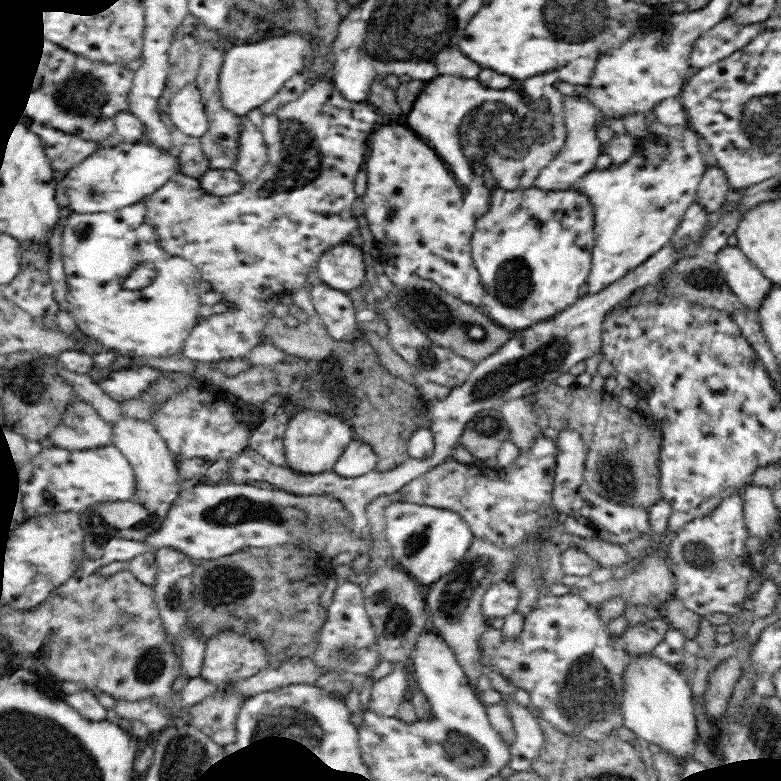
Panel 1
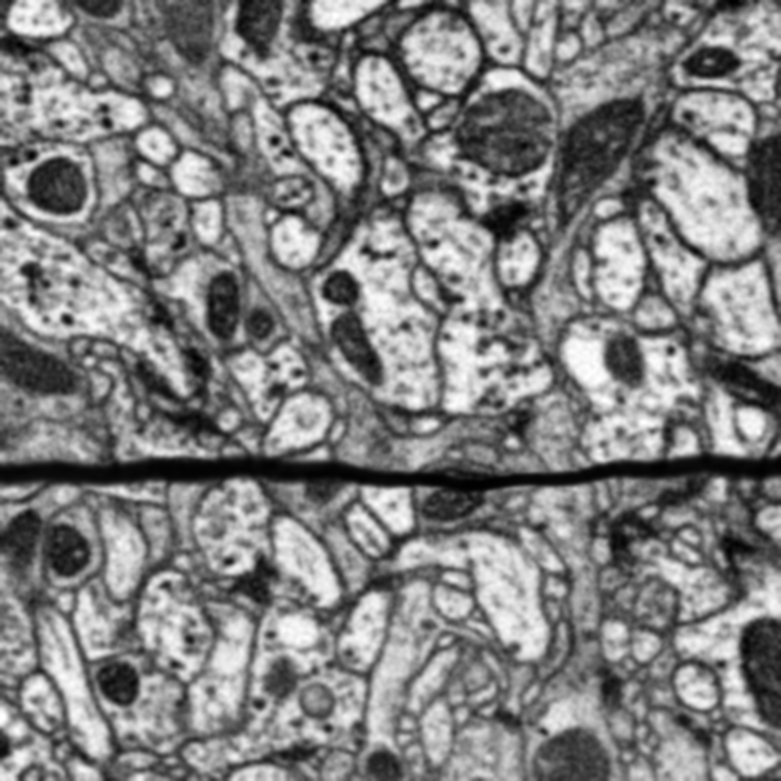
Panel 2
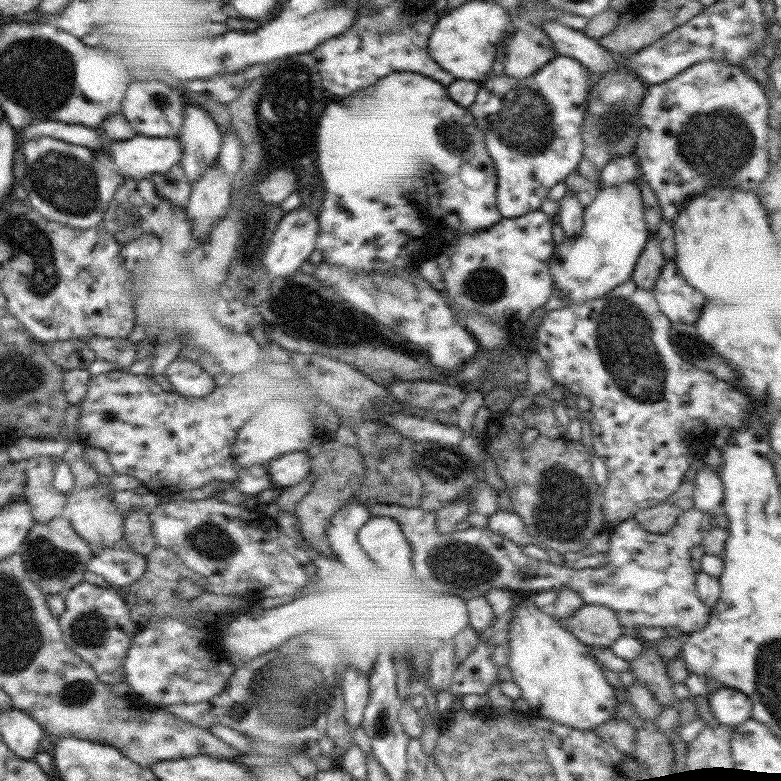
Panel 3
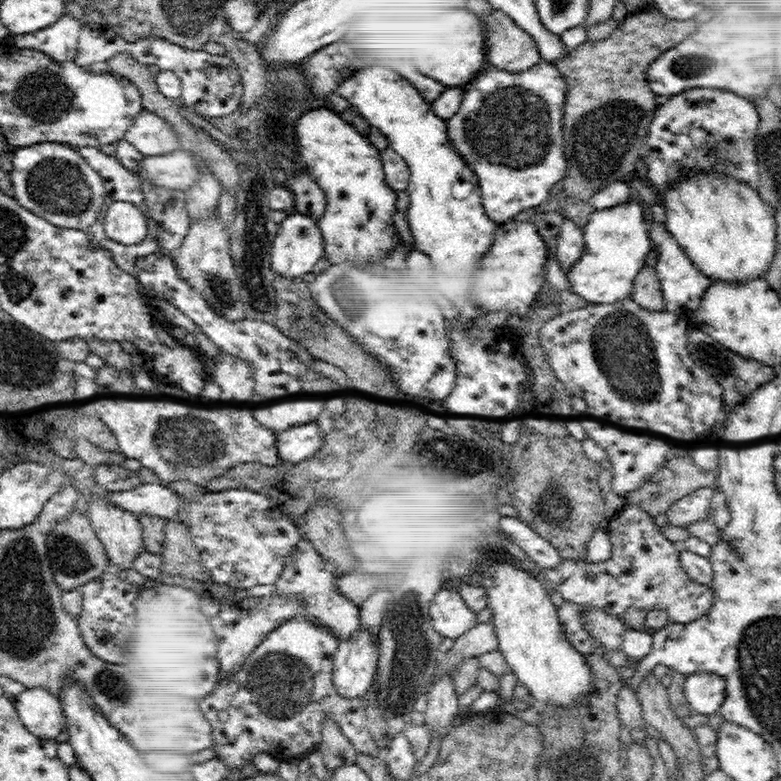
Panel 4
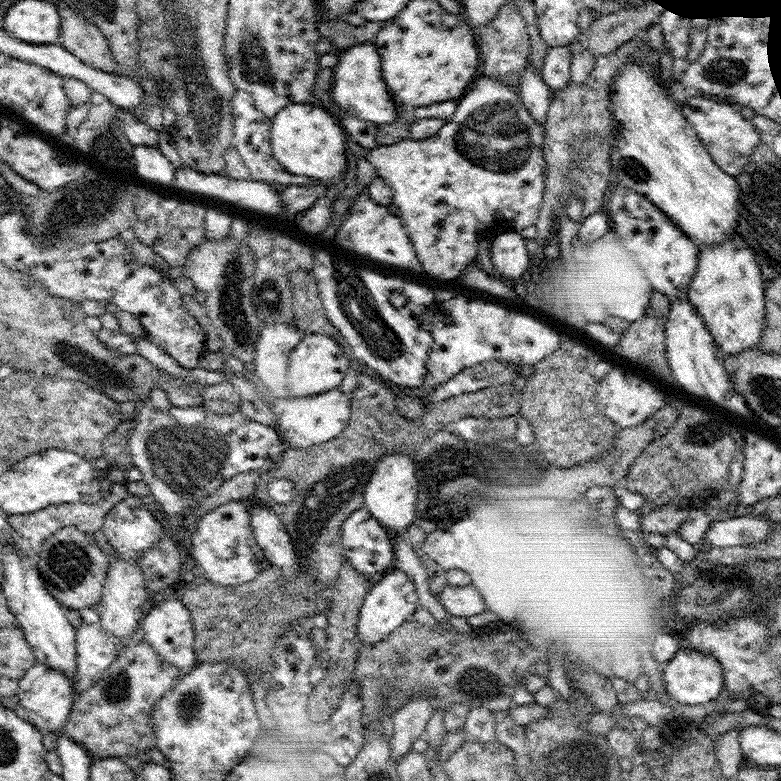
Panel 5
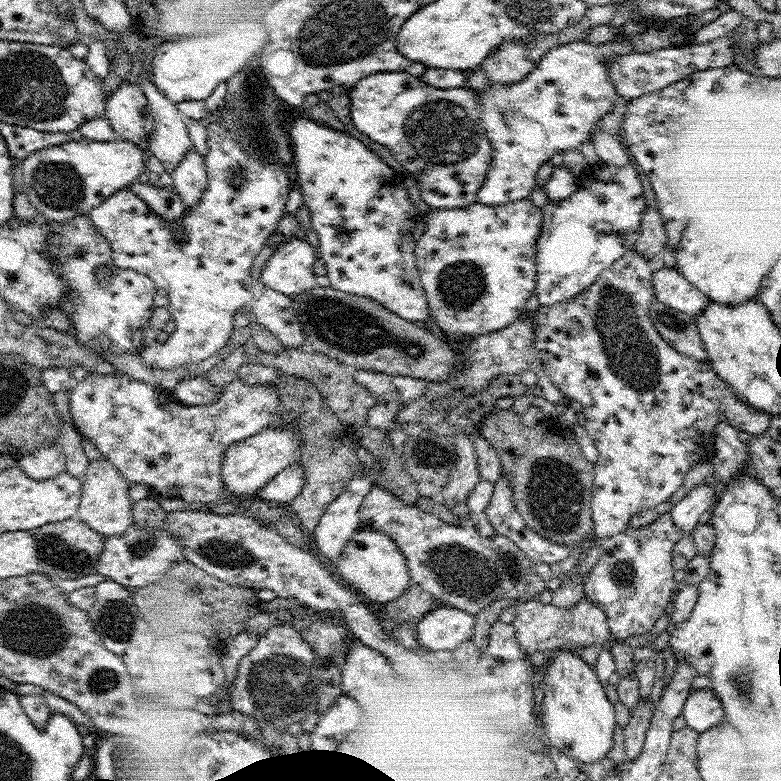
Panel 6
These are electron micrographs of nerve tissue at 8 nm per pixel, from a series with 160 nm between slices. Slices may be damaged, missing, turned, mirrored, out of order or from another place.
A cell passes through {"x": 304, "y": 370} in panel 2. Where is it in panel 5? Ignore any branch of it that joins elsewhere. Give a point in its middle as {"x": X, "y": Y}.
{"x": 275, "y": 343}

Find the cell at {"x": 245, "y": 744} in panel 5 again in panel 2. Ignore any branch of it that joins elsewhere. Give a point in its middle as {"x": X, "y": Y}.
{"x": 214, "y": 703}

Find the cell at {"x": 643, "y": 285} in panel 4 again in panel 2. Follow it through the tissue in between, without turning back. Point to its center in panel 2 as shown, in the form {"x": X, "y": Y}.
{"x": 653, "y": 313}

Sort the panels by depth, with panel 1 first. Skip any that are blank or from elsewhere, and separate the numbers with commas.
1, 6, 3, 4, 2, 5

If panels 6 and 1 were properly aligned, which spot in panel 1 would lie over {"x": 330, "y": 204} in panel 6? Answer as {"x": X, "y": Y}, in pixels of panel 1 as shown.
{"x": 384, "y": 200}

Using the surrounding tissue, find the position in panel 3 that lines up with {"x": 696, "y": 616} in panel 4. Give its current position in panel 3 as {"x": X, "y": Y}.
{"x": 707, "y": 627}

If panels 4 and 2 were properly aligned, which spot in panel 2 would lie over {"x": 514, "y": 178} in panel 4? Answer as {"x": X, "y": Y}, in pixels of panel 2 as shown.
{"x": 514, "y": 181}

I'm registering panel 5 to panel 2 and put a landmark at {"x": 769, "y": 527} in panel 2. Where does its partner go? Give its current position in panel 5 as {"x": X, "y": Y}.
{"x": 777, "y": 532}

